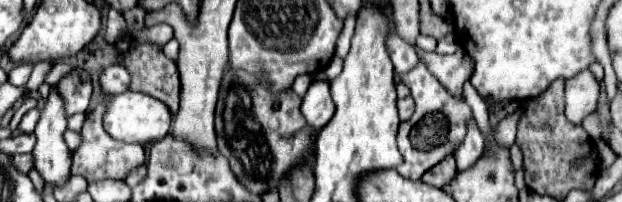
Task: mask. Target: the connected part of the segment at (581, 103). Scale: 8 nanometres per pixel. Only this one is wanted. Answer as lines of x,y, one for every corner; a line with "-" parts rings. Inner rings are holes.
590,70
576,74
566,80
566,118
572,124
582,124
582,120
596,112
600,98
600,84

